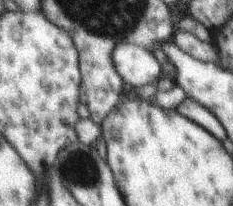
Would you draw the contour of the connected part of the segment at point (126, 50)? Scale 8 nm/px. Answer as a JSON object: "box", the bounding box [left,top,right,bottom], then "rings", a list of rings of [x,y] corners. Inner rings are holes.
{"box":[111,42,161,87],"rings":[[[120,42],[112,50],[111,58],[118,75],[130,87],[154,84],[161,75],[160,62],[154,55],[138,44]]]}

